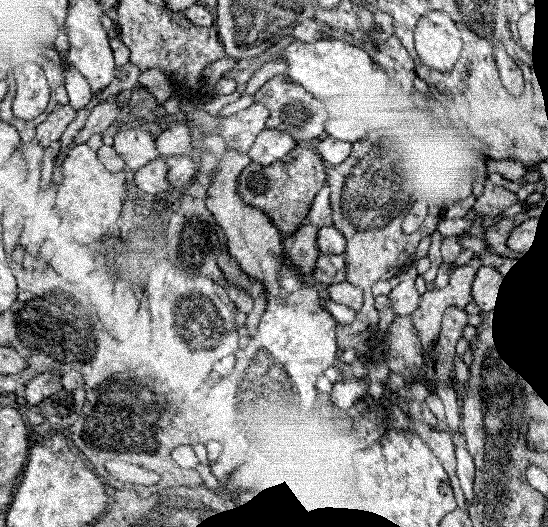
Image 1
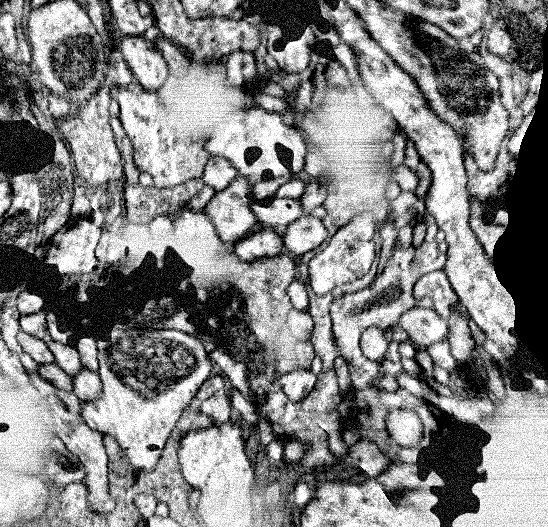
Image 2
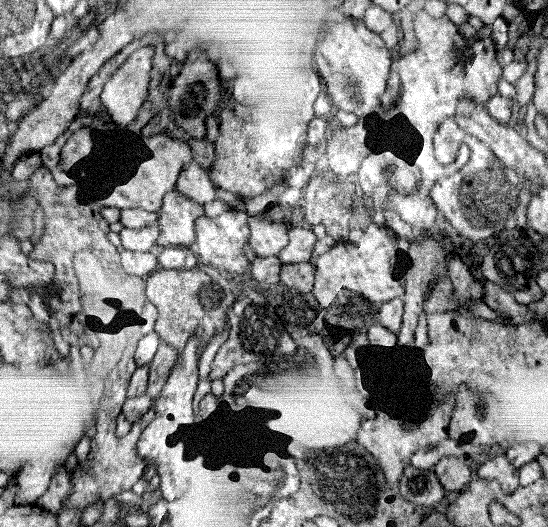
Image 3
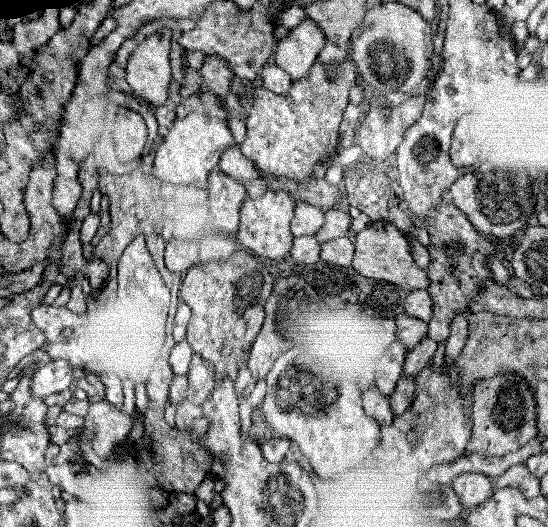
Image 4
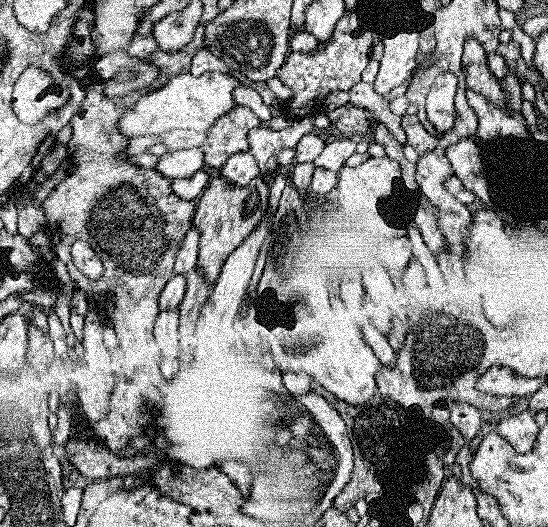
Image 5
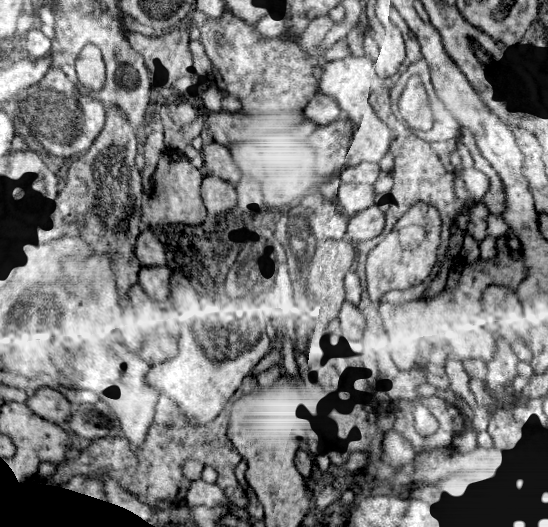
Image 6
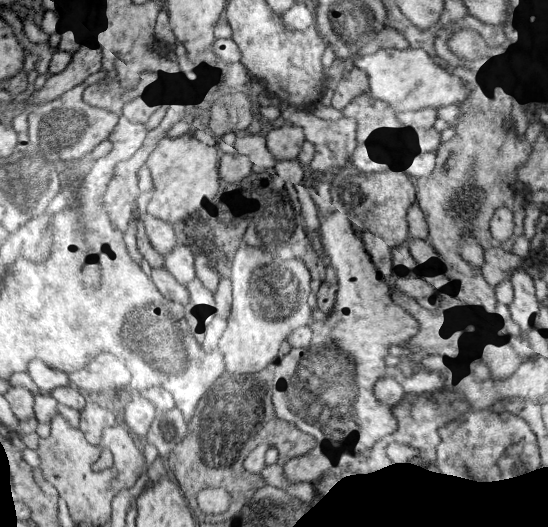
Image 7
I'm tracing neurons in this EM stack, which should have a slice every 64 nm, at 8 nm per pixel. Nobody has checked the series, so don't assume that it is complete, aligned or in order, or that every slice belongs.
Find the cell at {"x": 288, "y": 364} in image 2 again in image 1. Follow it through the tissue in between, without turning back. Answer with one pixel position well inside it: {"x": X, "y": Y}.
{"x": 301, "y": 245}

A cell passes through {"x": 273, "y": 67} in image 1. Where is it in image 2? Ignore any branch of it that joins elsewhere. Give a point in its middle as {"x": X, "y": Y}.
{"x": 217, "y": 174}

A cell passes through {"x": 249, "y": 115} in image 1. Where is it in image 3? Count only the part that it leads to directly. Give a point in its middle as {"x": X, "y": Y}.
{"x": 219, "y": 240}

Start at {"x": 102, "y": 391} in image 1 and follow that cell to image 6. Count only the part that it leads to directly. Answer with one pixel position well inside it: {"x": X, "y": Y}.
{"x": 153, "y": 475}

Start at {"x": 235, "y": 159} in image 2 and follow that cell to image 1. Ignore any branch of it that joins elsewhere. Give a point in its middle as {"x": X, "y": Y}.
{"x": 329, "y": 69}

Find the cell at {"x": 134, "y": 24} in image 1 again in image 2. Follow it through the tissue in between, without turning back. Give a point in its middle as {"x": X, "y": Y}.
{"x": 172, "y": 151}

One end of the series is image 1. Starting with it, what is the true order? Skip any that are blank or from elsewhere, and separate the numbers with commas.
1, 5, 7, 3, 4, 6, 2

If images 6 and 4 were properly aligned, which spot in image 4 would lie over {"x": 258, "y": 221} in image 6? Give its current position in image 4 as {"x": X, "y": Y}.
{"x": 297, "y": 274}

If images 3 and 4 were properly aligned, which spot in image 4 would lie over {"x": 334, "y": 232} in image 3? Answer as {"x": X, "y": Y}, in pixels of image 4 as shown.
{"x": 370, "y": 211}

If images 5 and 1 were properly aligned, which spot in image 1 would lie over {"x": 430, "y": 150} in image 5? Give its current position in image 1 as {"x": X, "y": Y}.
{"x": 37, "y": 137}

